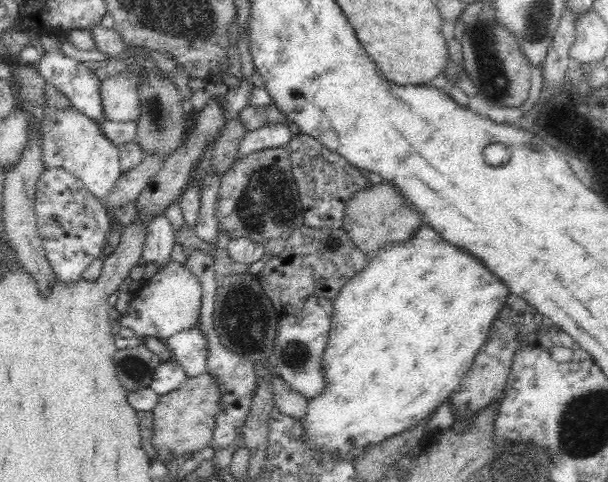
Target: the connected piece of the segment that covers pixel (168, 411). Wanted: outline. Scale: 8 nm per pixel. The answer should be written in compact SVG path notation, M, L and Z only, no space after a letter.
M203 371L194 377L187 377L185 382L169 392L160 395L153 408L153 435L152 444L155 446L157 458L155 462L165 464L169 455L175 455L177 459L186 453L194 453L209 446L215 428L215 418L219 412L219 398L221 389L213 375Z

